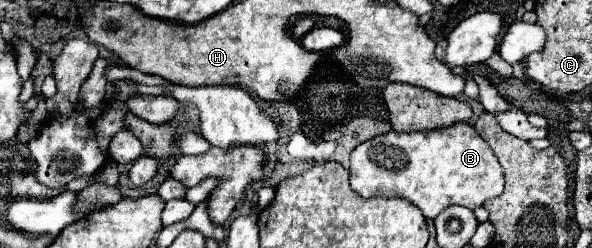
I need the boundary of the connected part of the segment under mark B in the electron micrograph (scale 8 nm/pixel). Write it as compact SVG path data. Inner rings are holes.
M457 123L453 127L431 129L431 131L413 131L413 133L397 133L389 131L385 135L373 137L351 151L351 173L349 173L351 189L363 197L401 197L411 201L421 209L425 219L435 219L443 209L451 205L463 205L469 209L481 207L487 199L499 197L503 193L503 169L491 151L491 147L479 137L479 133L469 123Z

